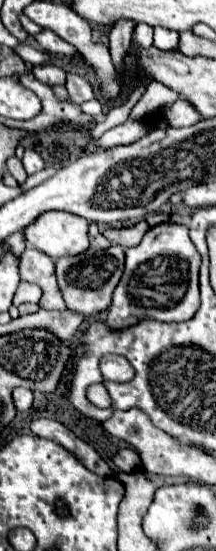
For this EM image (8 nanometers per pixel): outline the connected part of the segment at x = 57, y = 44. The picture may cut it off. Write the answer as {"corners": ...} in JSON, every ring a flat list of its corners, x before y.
{"corners":[[48,29,42,31,42,33,38,33,36,41,38,41,40,49,44,49,48,53,54,53,54,55,68,55,68,57,72,57,74,53,78,53,76,47,72,47,66,41,62,41,54,31,48,31]]}

